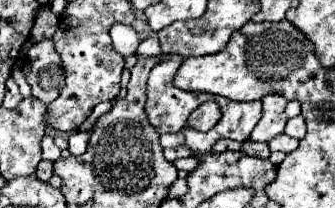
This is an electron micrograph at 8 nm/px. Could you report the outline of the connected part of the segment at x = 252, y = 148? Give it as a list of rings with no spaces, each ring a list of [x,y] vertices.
[[[244,141],[244,147],[242,147],[244,153],[252,155],[252,157],[262,157],[266,159],[270,155],[270,149],[268,149],[268,143],[254,143],[254,141]]]

